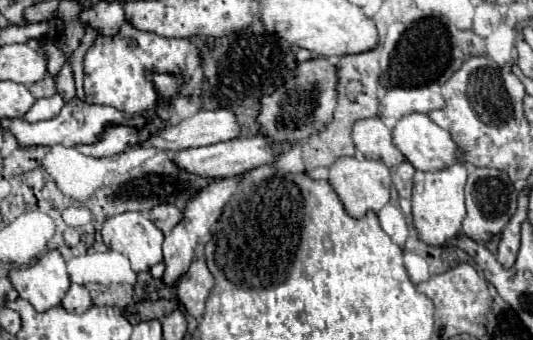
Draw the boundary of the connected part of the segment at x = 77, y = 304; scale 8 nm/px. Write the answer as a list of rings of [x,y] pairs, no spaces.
[[[71,284],[67,296],[63,298],[61,306],[67,310],[67,312],[73,312],[73,314],[83,314],[89,306],[91,306],[91,296],[89,292],[85,290],[85,286],[77,286],[77,284]]]

